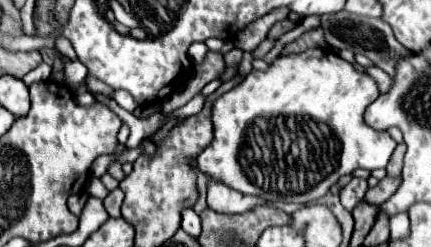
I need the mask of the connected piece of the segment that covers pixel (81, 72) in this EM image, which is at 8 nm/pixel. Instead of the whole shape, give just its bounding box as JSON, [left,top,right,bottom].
[64,60,88,91]

